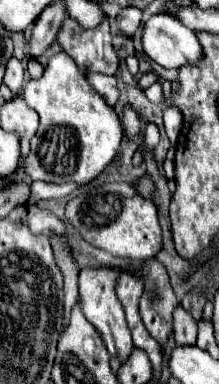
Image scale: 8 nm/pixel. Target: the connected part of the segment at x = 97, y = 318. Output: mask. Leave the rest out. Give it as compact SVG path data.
M102 267L84 269L78 277L78 301L82 305L82 313L88 319L88 323L94 325L96 331L102 335L108 353L112 357L118 357L124 363L130 357L134 345L132 345L132 335L124 317L122 303L114 295L114 271L102 271Z

